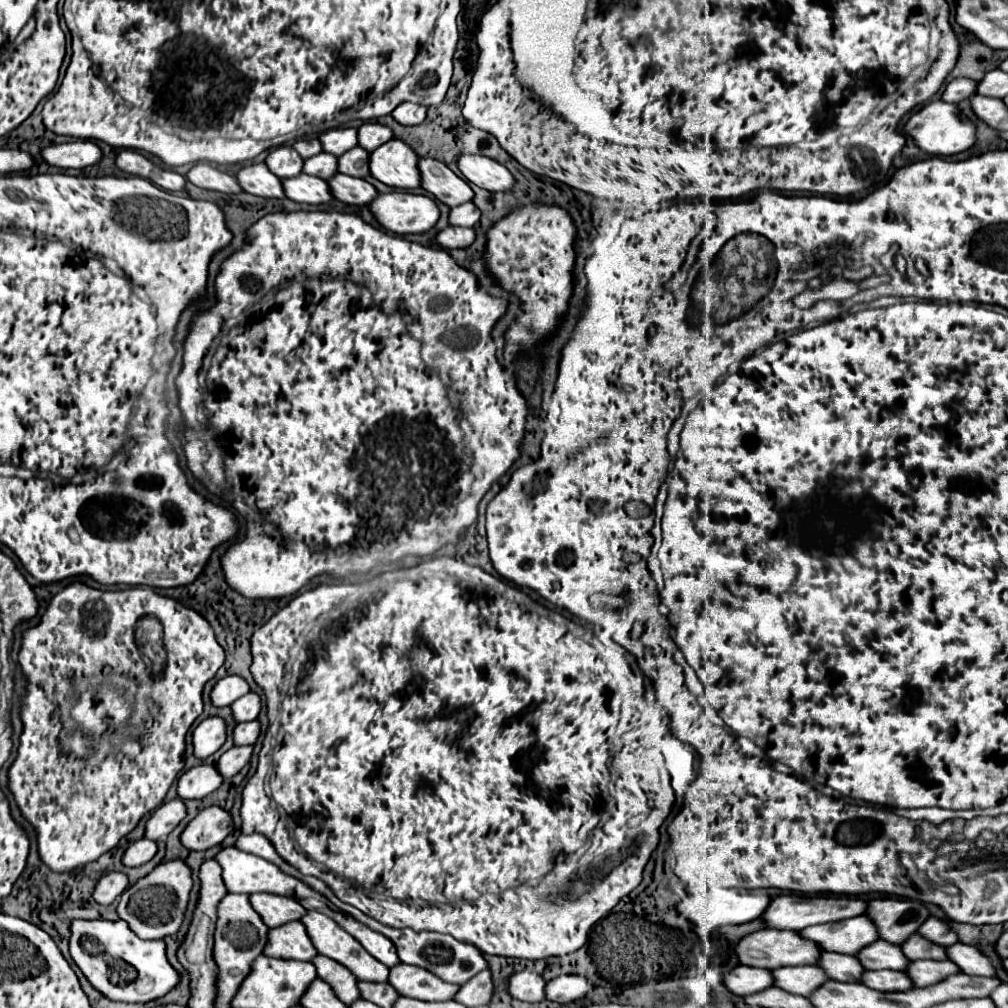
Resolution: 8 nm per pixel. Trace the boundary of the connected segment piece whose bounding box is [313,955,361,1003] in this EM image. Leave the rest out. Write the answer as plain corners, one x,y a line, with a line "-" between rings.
317,955
313,959
313,965
317,967
317,975
333,987
335,995
343,1003
355,1003
355,999
361,997
357,989
357,979
353,979
353,973
347,967
341,967
341,963
323,955

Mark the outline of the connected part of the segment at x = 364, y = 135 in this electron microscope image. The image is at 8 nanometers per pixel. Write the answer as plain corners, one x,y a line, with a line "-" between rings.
363,123
359,127
359,145
367,151
375,151
381,143
387,143
393,137
393,131
379,123

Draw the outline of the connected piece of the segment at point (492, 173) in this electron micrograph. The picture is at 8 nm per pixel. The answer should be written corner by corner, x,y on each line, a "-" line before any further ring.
463,153
459,157
459,169
467,181
487,191
509,191
515,185
515,179
509,169
505,169
505,165
483,155

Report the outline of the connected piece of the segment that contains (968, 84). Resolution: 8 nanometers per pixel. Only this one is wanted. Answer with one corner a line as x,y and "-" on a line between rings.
953,79
943,91
943,101
961,103
963,99
971,99
971,95
977,95
977,83
973,79

